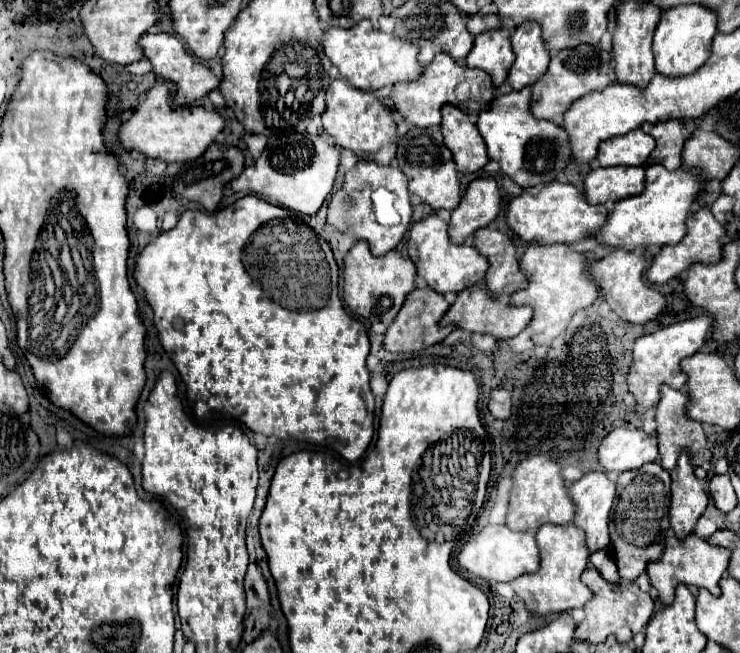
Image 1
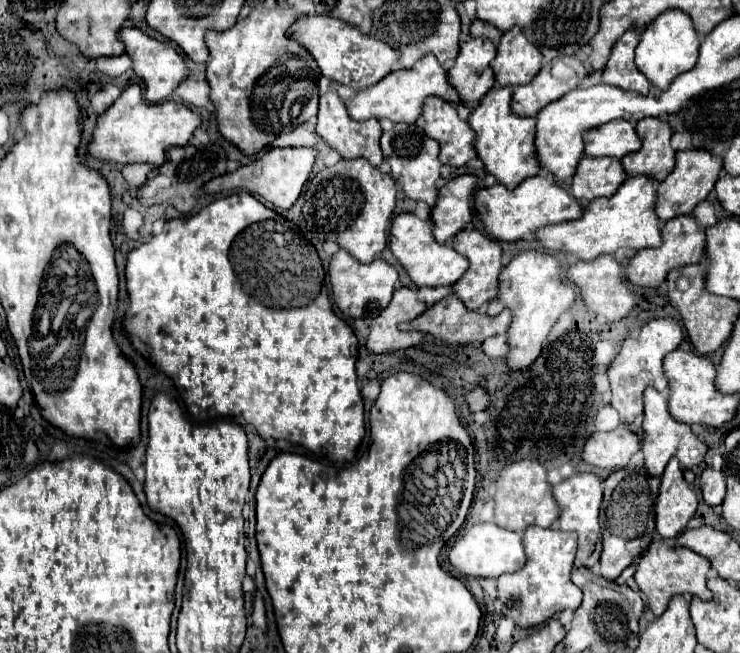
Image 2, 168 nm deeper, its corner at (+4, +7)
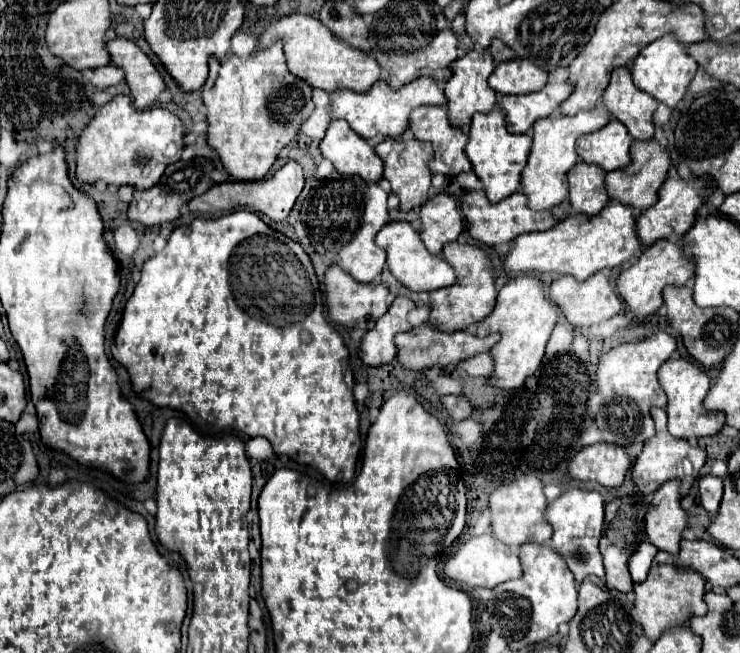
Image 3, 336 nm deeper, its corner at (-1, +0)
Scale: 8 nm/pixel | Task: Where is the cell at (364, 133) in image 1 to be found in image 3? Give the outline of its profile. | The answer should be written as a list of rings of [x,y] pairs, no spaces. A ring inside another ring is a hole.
[[[343,119],[331,121],[329,131],[319,147],[321,155],[329,159],[343,175],[359,175],[363,181],[373,183],[383,177],[383,161],[375,155],[373,147]]]

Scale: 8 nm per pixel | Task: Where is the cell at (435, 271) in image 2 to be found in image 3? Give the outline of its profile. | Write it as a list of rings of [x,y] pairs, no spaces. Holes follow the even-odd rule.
[[[389,221],[377,233],[375,241],[387,253],[387,269],[407,289],[411,289],[411,291],[435,291],[435,289],[449,287],[455,283],[453,269],[445,263],[445,259],[441,255],[431,255],[425,249],[419,233],[407,221]]]

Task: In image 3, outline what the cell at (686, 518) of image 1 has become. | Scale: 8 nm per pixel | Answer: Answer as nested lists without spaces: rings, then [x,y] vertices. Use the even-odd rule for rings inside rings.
[[[669,481],[661,485],[645,513],[645,533],[651,545],[659,551],[667,551],[671,555],[679,553],[681,531],[687,525],[687,513],[681,509],[679,483]]]

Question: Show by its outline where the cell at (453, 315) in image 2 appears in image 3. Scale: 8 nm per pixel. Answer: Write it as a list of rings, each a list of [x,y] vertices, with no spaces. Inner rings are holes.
[[[423,323],[411,331],[405,331],[405,333],[397,333],[393,343],[397,345],[397,361],[401,367],[405,369],[411,369],[411,371],[425,371],[425,369],[431,369],[435,365],[439,367],[445,367],[445,365],[457,365],[473,355],[479,355],[479,353],[487,353],[495,343],[499,341],[499,333],[493,333],[485,339],[479,339],[471,333],[465,333],[465,331],[455,331],[455,333],[439,333],[437,329],[433,329],[431,325]]]

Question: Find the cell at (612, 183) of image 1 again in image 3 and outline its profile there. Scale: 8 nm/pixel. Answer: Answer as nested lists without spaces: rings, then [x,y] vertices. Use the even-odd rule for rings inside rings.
[[[577,163],[573,169],[569,169],[569,201],[575,213],[595,215],[609,203],[603,179],[605,171],[601,171],[597,165]]]

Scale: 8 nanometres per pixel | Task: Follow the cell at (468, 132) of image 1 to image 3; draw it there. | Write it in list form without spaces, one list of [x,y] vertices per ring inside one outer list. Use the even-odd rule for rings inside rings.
[[[417,107],[409,117],[409,129],[415,139],[433,145],[433,159],[429,169],[443,175],[459,175],[471,171],[471,161],[465,155],[467,135],[449,125],[443,107]]]

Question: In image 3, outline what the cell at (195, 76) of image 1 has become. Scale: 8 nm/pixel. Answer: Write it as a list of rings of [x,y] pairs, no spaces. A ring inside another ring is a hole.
[[[123,37],[107,41],[105,47],[111,55],[111,63],[125,71],[125,81],[131,89],[133,105],[137,109],[151,107],[159,93],[165,91],[163,77],[151,59],[135,45],[135,41]]]

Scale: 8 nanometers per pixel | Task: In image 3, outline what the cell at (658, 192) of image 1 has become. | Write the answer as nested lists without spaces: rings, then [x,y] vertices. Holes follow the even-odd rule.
[[[613,201],[593,217],[573,213],[567,219],[559,221],[549,231],[533,231],[515,237],[503,261],[503,271],[507,275],[557,273],[557,275],[571,275],[577,281],[585,281],[587,277],[591,277],[601,269],[619,267],[641,249],[643,247],[635,233],[633,209]]]

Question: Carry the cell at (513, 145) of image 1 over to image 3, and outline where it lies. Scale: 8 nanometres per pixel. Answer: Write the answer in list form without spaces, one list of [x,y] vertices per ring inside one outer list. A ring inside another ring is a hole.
[[[495,107],[491,113],[473,115],[469,143],[465,147],[465,153],[473,165],[473,173],[483,183],[483,189],[485,189],[485,195],[489,195],[489,201],[497,203],[519,189],[521,171],[527,165],[529,149],[531,149],[531,137],[509,133],[505,129],[505,115],[499,107]]]

